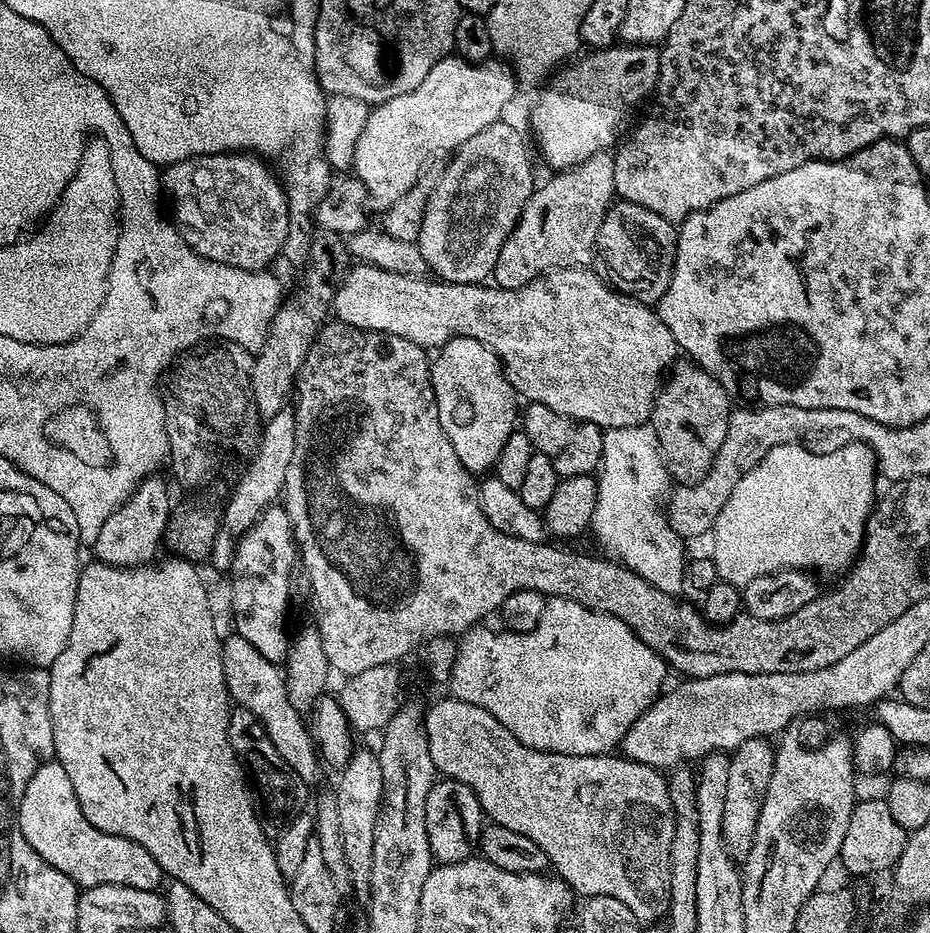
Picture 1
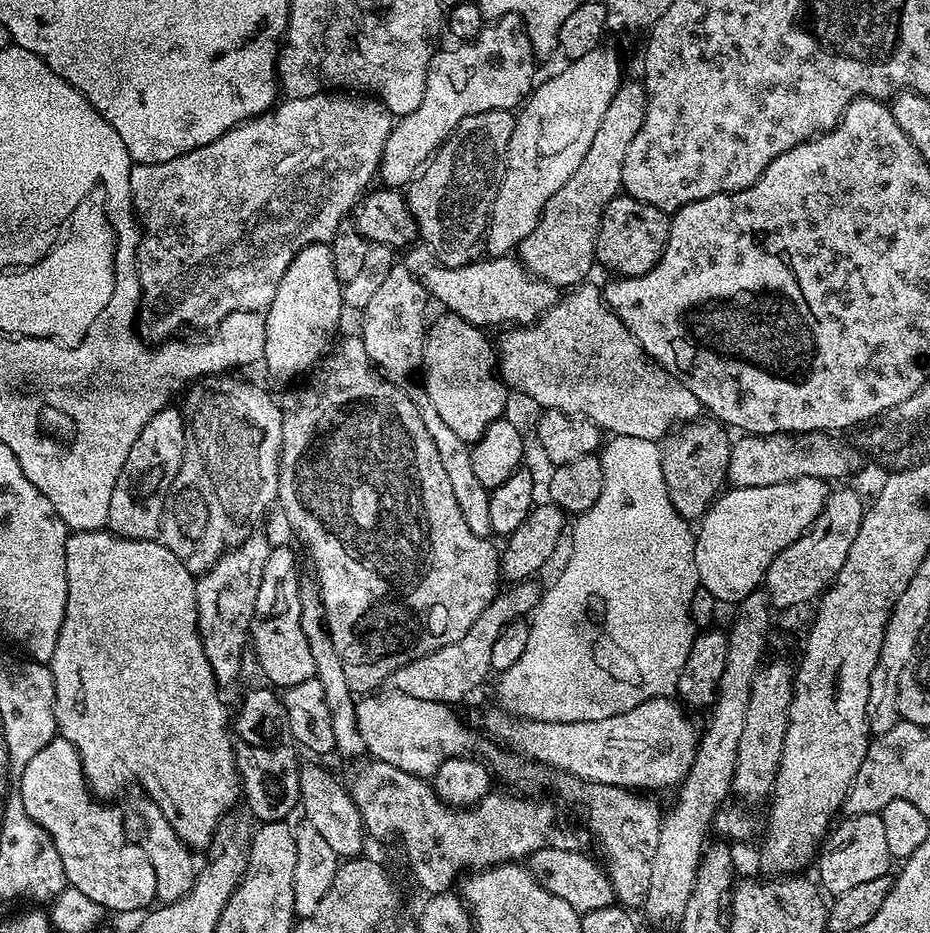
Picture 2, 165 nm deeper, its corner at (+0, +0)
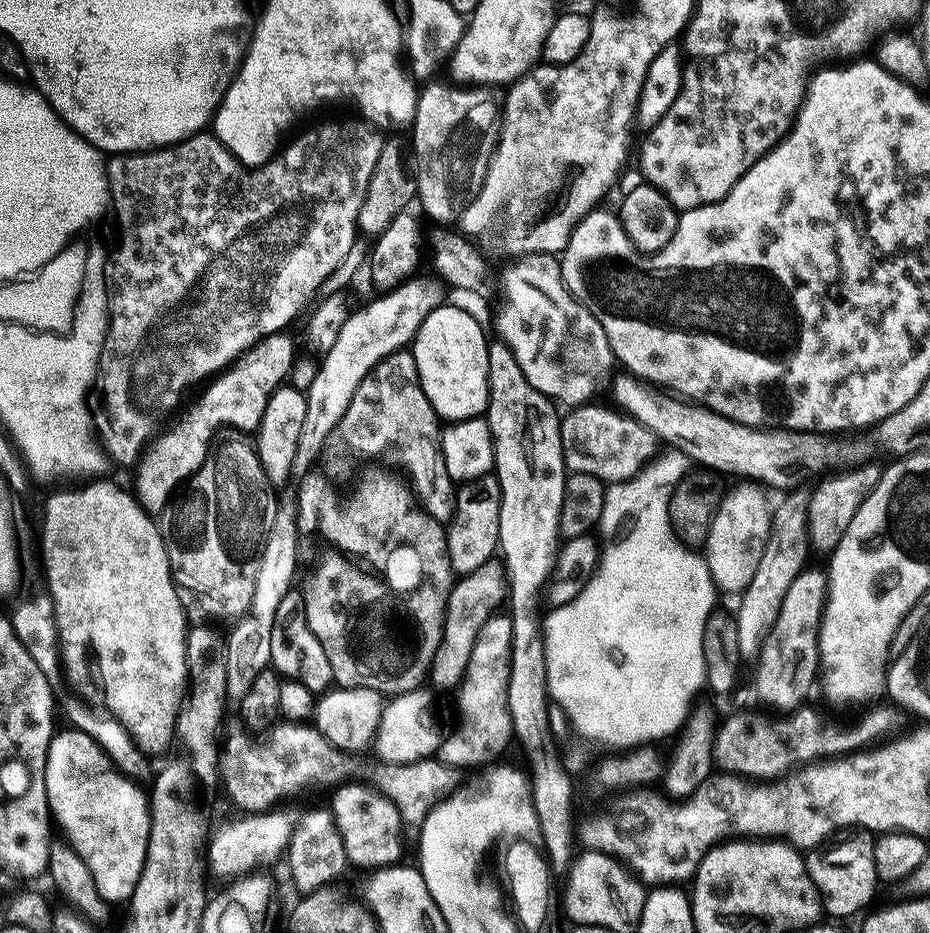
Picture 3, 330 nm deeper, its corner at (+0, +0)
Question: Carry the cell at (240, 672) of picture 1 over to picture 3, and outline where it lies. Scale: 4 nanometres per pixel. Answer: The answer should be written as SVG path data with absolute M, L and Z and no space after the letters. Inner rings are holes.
M345 782L331 793L330 811L336 819L342 846L346 848L349 865L357 864L367 870L379 870L395 865L400 856L400 828L402 821L395 806L367 783ZM336 792L336 793L335 793Z

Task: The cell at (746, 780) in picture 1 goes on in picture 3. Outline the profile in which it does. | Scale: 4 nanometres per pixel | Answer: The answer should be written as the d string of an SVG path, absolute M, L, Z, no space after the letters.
M809 567L800 572L786 598L782 598L782 610L760 647L760 655L754 661L756 667L756 696L768 708L777 708L777 713L796 711L805 703L817 683L820 666L820 615L828 599L828 577L823 571Z

